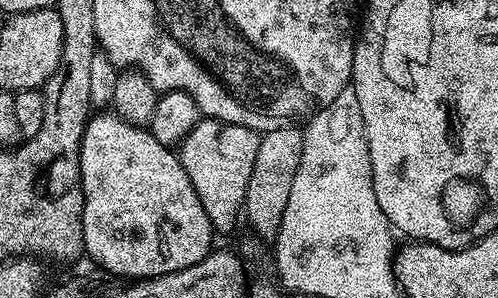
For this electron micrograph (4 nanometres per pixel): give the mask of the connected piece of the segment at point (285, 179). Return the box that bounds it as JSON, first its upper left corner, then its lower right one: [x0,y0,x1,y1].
[243,124,305,243]

